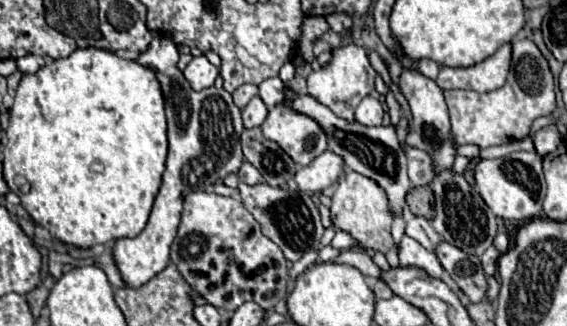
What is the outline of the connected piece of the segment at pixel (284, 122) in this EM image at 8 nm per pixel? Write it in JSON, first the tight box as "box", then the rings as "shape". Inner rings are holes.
{"box":[261,104,327,166],"shape":[[[287,104],[269,110],[261,130],[265,138],[277,142],[299,166],[307,166],[327,150],[327,138],[319,124],[309,116],[293,112]]]}

